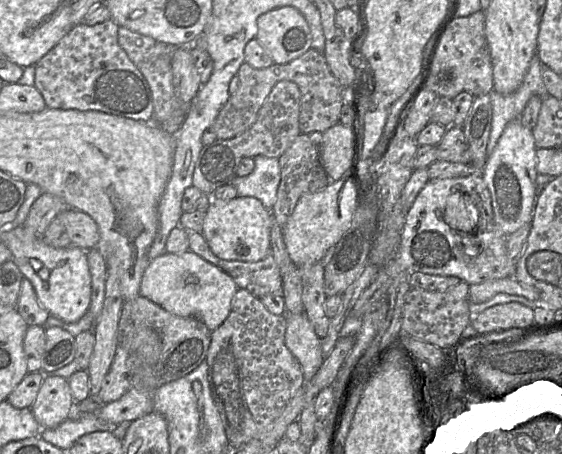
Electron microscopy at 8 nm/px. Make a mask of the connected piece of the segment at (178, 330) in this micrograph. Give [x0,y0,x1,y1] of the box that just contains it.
[96,296,211,404]

